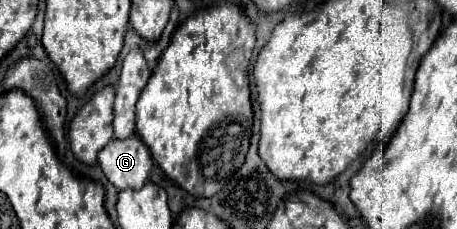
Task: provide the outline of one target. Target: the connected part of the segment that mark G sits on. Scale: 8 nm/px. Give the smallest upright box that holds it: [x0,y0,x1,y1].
[97,135,153,189]

